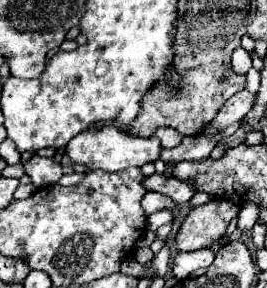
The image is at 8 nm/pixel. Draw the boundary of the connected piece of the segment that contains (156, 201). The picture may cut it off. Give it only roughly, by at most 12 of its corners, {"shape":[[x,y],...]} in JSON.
{"shape":[[147,191],[141,207],[147,215],[171,209],[177,213],[177,203],[161,193]]}

